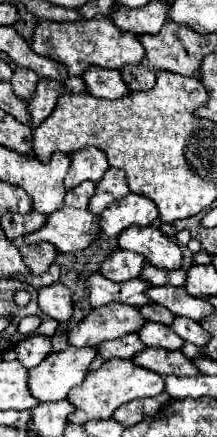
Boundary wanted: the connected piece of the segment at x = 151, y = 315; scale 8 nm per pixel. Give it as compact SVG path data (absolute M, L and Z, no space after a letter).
M145 304L139 308L139 312L149 322L161 322L169 326L169 320L173 320L173 314L167 308L161 308L159 304Z

